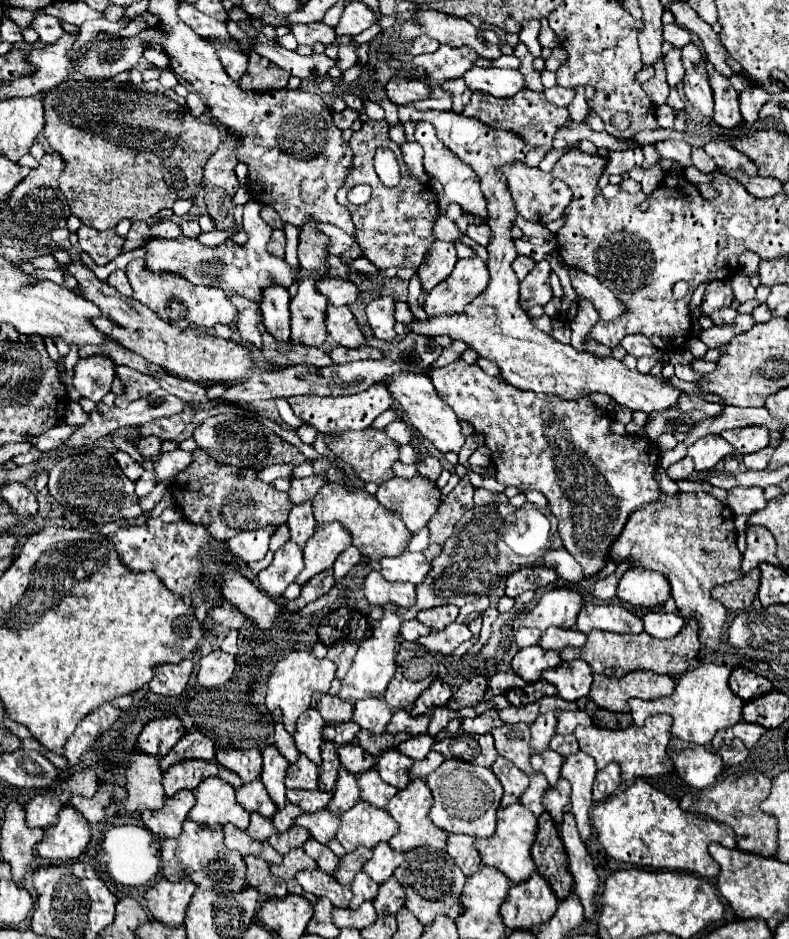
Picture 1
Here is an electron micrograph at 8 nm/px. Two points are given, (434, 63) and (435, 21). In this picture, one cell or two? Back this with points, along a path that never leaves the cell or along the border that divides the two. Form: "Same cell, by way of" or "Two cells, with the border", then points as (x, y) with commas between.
Two cells, with the border (441, 45), (445, 44), (452, 48), (469, 46), (474, 48), (481, 57)

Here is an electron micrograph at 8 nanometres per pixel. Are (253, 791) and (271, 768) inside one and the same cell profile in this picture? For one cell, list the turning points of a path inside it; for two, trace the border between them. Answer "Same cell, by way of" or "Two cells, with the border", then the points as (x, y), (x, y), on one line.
Two cells, with the border (260, 777), (270, 798), (279, 809)

